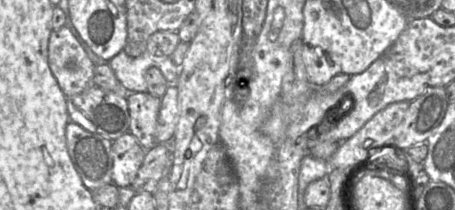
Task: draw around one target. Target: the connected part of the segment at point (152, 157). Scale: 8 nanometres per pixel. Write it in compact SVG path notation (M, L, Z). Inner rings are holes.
M156 144L145 151L145 157L138 170L131 188L136 193L153 194L160 179L170 174L172 166L172 150L170 144Z

